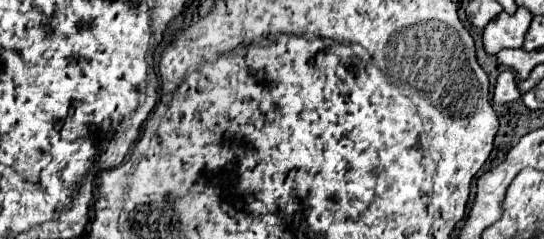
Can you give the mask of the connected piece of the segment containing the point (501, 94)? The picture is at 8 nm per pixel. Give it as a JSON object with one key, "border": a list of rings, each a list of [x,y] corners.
{"border":[[[503,70],[499,76],[497,76],[497,82],[495,82],[495,90],[493,90],[493,100],[497,104],[509,104],[509,102],[515,102],[519,98],[519,90],[515,86],[515,76],[511,70]]]}

